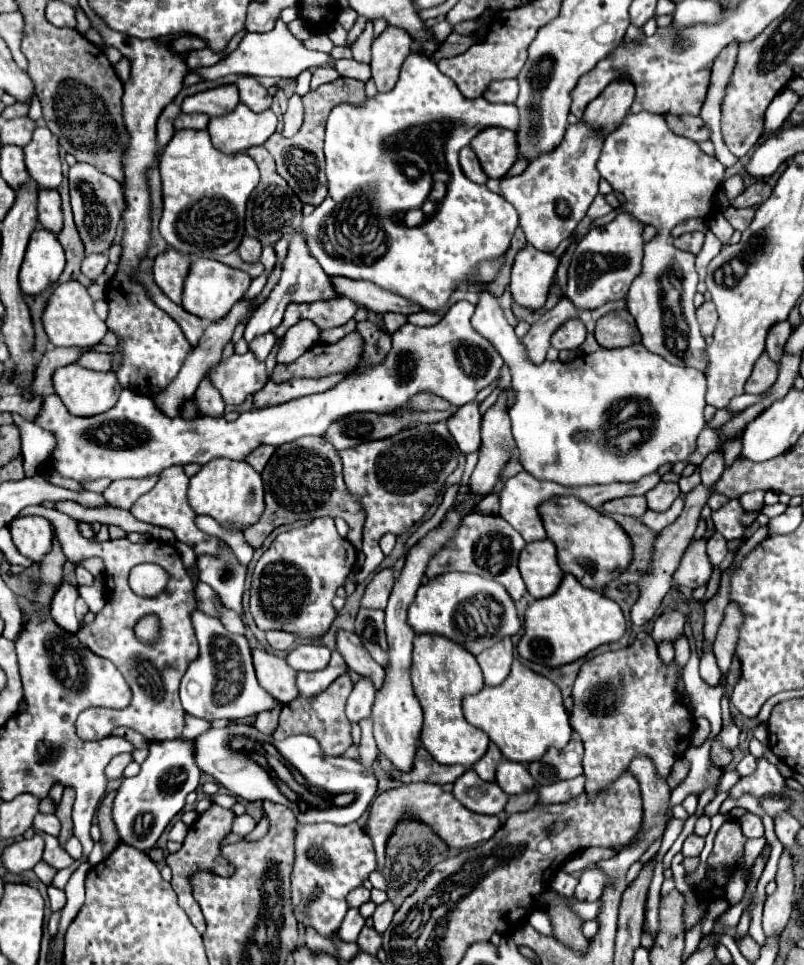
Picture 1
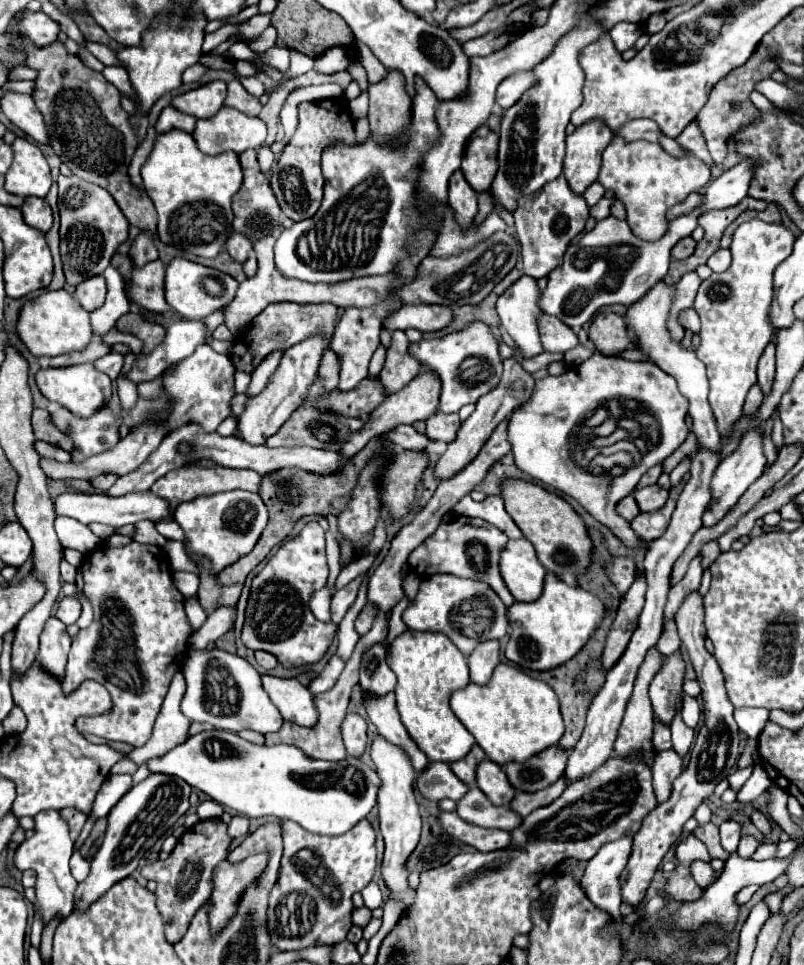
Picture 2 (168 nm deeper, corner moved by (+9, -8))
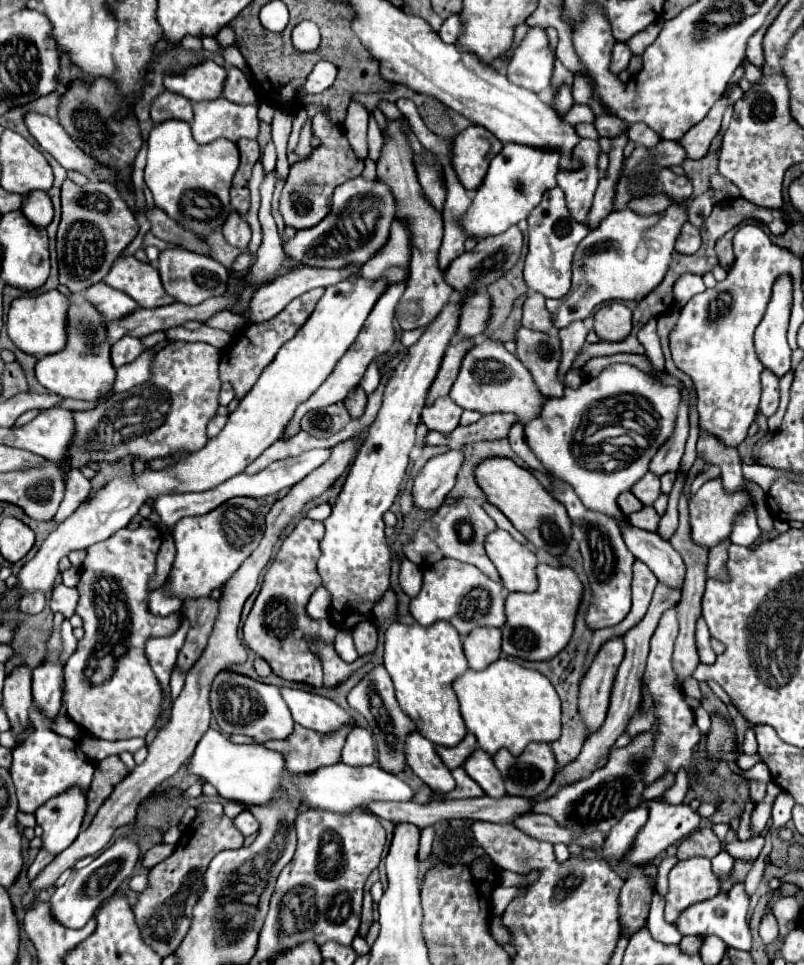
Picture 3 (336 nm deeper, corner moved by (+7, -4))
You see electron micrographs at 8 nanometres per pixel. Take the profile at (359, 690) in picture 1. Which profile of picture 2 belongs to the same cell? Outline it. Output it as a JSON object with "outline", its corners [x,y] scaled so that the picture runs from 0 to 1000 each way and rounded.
{"outline":[[[434,739],[427,745],[424,758],[427,758],[432,782],[449,784],[454,780],[454,774],[456,774],[456,749],[454,749],[454,745],[444,739]]]}

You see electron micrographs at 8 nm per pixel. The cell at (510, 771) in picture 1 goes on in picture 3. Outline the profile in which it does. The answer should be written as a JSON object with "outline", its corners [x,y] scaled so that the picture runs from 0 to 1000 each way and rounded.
{"outline":[[[593,776],[588,780],[588,784],[583,784],[583,789],[578,789],[576,797],[581,799],[581,803],[593,809],[603,824],[613,826],[613,828],[623,828],[631,824],[628,820],[628,811],[626,811],[626,805],[621,801],[621,797],[616,795],[613,791],[613,784],[608,784],[608,780]]]}

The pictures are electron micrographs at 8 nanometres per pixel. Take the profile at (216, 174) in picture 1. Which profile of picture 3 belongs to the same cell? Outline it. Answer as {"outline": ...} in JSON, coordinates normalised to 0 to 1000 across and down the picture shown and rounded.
{"outline":[[[205,125],[205,127],[200,127],[200,130],[193,130],[190,136],[185,138],[185,156],[183,156],[180,190],[183,190],[185,198],[190,200],[190,208],[193,208],[193,212],[195,212],[198,217],[203,217],[218,231],[223,231],[228,237],[235,237],[235,239],[240,239],[240,241],[245,241],[245,244],[250,244],[250,246],[257,246],[257,244],[262,244],[262,241],[267,241],[267,239],[275,239],[277,231],[282,229],[282,225],[285,225],[285,221],[287,221],[285,196],[287,196],[287,185],[290,185],[290,181],[295,179],[295,175],[297,175],[297,154],[295,154],[295,150],[292,150],[290,146],[265,146],[265,150],[248,150],[248,148],[240,144],[240,140],[238,140],[235,127],[230,127],[230,125]]]}

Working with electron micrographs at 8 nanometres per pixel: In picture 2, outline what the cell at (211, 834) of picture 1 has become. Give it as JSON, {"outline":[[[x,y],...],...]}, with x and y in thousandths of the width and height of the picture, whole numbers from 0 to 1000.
{"outline":[[[275,849],[248,851],[223,869],[223,874],[218,876],[218,880],[205,892],[193,892],[175,901],[175,907],[180,911],[188,911],[195,915],[193,930],[195,930],[198,946],[203,950],[208,977],[218,979],[230,969],[243,946],[260,934],[260,927],[265,921],[265,915],[262,915],[265,901],[272,892],[282,888],[285,876],[287,876],[287,867],[282,863],[282,853],[277,853]]]}

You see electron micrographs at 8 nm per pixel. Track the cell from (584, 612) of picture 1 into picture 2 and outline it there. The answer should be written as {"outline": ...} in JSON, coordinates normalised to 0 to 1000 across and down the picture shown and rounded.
{"outline":[[[678,596],[678,610],[663,625],[638,625],[633,631],[636,658],[628,670],[628,681],[655,693],[688,693],[715,681],[745,650],[752,629],[738,615],[700,604],[693,596]]]}

